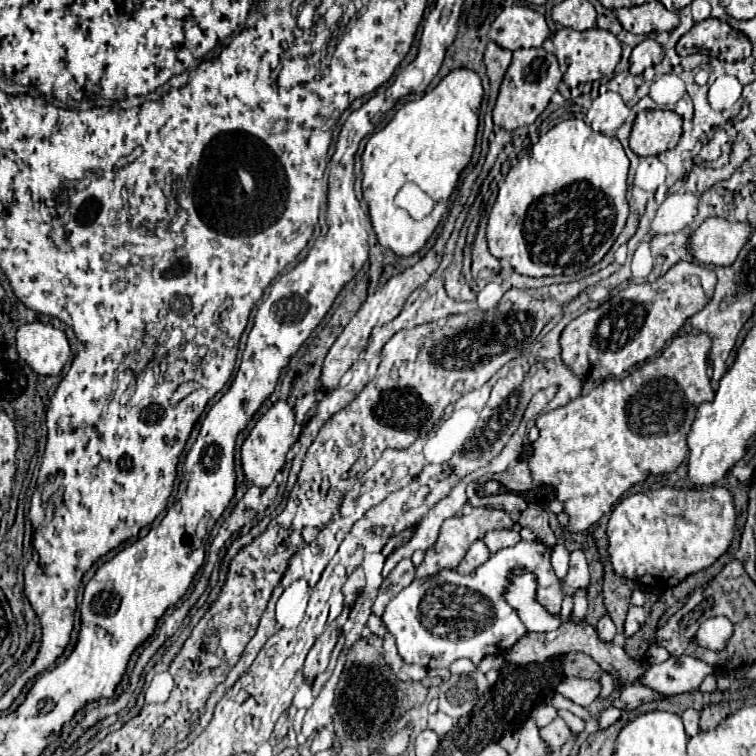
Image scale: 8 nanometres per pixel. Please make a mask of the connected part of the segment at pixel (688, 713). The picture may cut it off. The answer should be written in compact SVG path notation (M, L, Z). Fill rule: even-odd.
M688 708L688 710L682 712L682 720L684 720L684 728L686 728L686 734L688 736L694 736L694 734L700 732L698 718L700 718L700 714L694 708Z

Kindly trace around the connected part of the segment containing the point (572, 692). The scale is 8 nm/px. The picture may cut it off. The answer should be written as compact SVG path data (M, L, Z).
M564 678L558 684L558 694L572 700L578 706L592 706L592 702L600 696L600 682L598 680L578 680L578 678Z

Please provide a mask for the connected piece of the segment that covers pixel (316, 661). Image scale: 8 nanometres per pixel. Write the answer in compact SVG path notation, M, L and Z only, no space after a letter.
M330 622L324 628L324 632L320 634L320 638L314 642L312 650L308 652L308 658L304 664L304 676L314 678L326 670L328 660L330 660L330 652L334 650L338 636L340 636L340 626L336 626L336 622Z

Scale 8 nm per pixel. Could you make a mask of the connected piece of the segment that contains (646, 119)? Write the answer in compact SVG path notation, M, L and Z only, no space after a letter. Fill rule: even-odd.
M646 110L638 112L630 148L638 156L658 156L672 150L682 136L682 118L672 110Z

